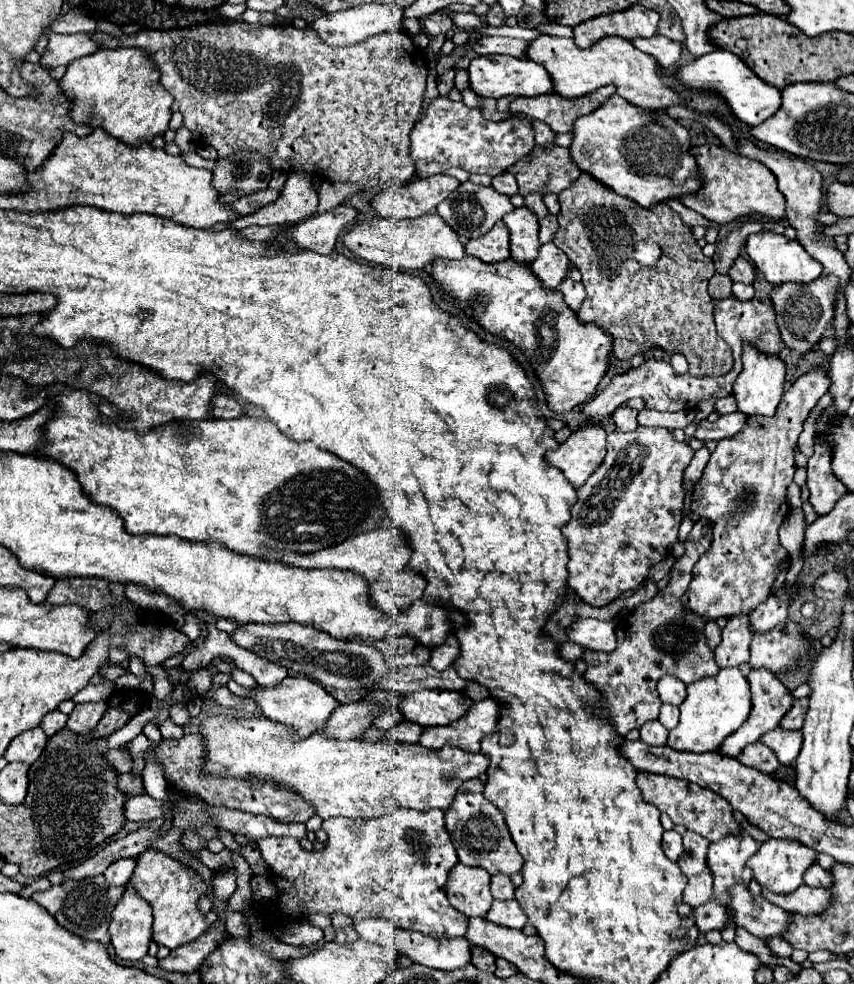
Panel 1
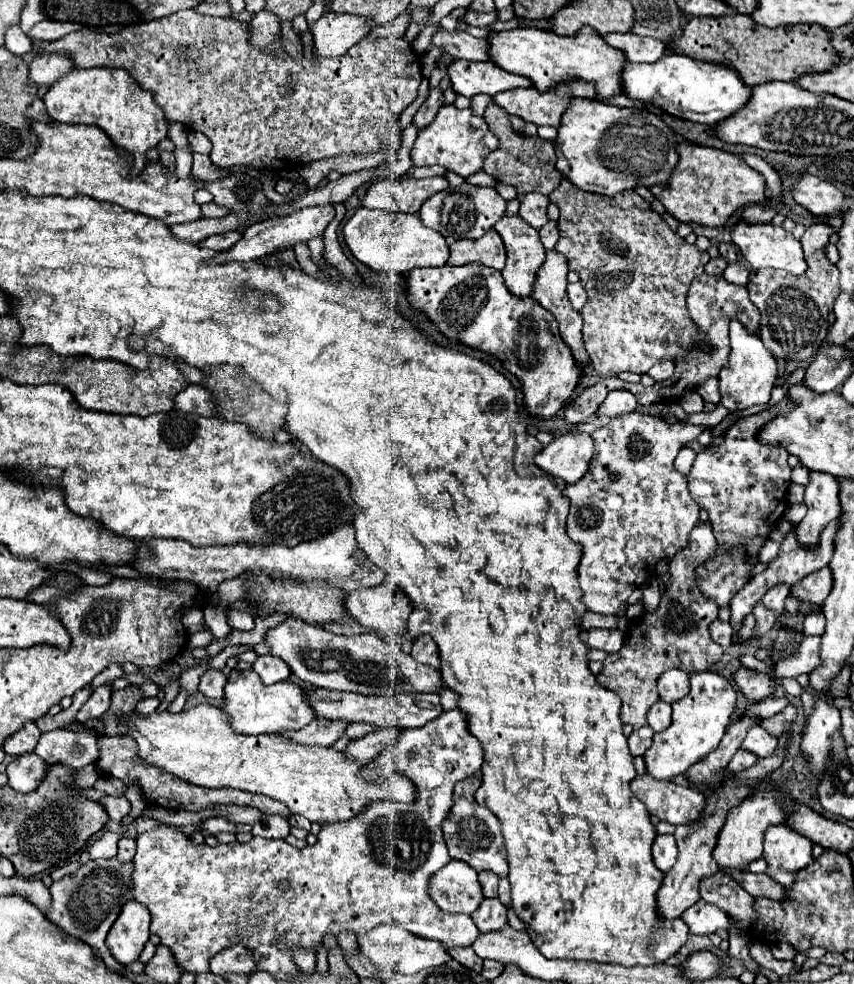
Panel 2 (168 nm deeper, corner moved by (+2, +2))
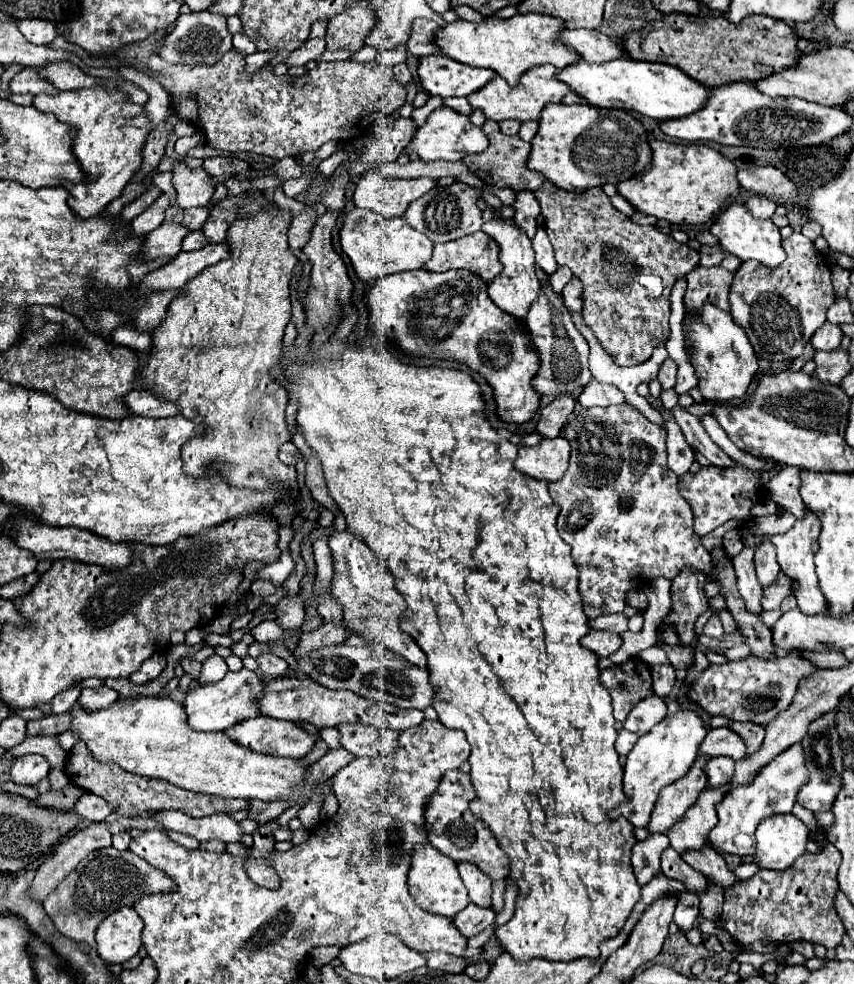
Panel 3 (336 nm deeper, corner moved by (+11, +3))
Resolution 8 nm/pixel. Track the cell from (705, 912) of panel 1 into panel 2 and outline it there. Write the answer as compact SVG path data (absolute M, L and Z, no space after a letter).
M698 900L694 906L690 906L682 920L690 928L692 934L712 934L716 930L732 930L734 922L730 922L728 914L718 910L718 906L710 906L708 902Z

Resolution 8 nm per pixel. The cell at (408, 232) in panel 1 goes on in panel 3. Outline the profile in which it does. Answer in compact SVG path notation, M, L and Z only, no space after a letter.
M355 207L353 211L345 215L339 237L341 237L343 253L351 259L351 265L357 277L365 283L375 281L383 275L421 269L423 263L429 261L431 251L433 251L433 243L429 241L429 237L409 227L403 217L385 219L375 211L359 209L359 207Z

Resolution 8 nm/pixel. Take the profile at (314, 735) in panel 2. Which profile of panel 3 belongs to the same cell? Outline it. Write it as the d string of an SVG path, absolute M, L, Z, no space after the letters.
M263 715L239 721L233 729L225 729L223 733L247 749L275 757L301 759L315 745L315 737L297 723Z

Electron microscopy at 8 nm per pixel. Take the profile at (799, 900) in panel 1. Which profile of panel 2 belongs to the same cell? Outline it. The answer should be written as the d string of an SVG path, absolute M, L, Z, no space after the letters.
M748 870L744 872L734 872L732 874L736 882L740 882L744 886L746 892L750 892L752 896L764 896L764 898L772 898L772 900L786 900L786 888L782 884L778 884L776 880L772 880L768 874L752 874Z

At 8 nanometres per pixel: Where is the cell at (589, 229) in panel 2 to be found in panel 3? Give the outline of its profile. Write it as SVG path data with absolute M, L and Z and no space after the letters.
M543 181L541 189L535 191L545 217L545 231L555 249L559 265L567 265L577 279L583 281L583 321L597 335L601 347L613 357L617 365L639 365L647 361L659 343L669 337L669 293L677 277L693 271L699 263L699 251L677 243L671 235L659 233L655 227L641 227L629 221L627 215L619 213L601 187L573 193Z

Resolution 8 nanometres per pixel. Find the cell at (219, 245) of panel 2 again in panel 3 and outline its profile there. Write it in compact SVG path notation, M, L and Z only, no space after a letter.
M191 231L185 235L183 239L183 249L181 251L197 251L197 249L203 249L207 245L205 237L201 231Z

